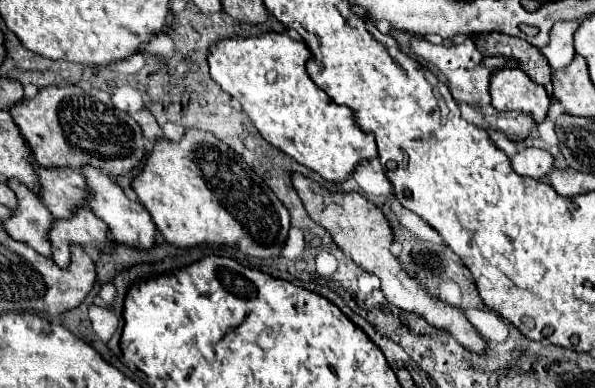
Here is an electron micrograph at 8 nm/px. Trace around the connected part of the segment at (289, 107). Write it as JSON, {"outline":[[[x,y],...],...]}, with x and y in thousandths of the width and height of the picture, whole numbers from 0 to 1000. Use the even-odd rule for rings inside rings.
{"outline":[[[442,85],[432,95],[392,90],[368,101],[351,121],[348,162],[355,204],[405,265],[408,286],[418,296],[422,317],[432,327],[445,363],[482,394],[499,420],[526,436],[543,461],[570,472],[590,456],[590,446],[607,415],[630,410],[634,374],[624,343],[613,343],[600,327],[590,281],[563,271],[563,260],[556,260],[556,250],[523,209],[523,198],[513,183],[516,147],[523,147],[523,137],[509,106],[492,106],[479,85]]]}

